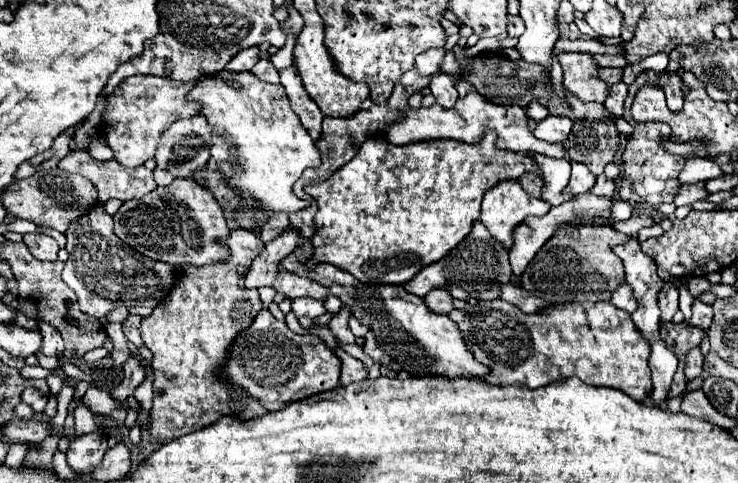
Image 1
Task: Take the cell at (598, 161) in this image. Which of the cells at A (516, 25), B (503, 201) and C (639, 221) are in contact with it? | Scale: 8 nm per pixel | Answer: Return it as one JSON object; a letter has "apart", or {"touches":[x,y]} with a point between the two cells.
{"A":"apart","B":"apart","C":"apart"}

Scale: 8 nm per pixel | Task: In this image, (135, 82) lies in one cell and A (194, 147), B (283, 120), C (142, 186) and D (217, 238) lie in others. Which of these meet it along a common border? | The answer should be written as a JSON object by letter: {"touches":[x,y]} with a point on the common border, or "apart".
{"A":{"touches":[167,127]},"B":{"touches":[192,101]},"C":{"touches":[127,166]},"D":"apart"}

